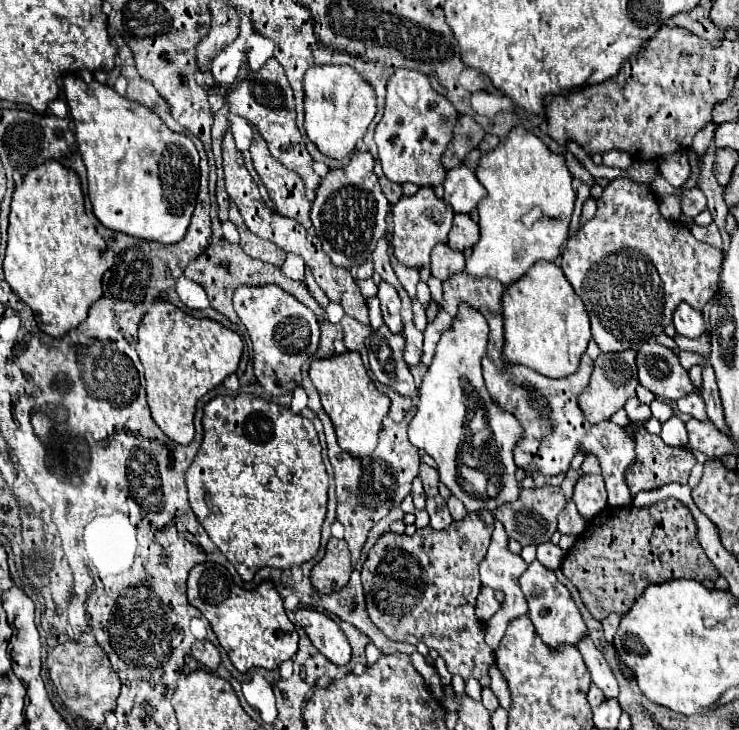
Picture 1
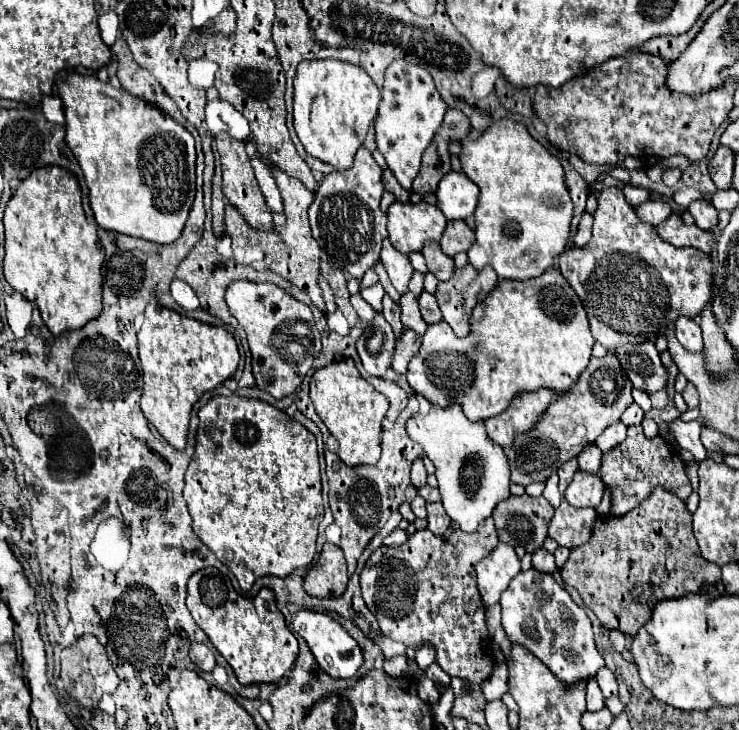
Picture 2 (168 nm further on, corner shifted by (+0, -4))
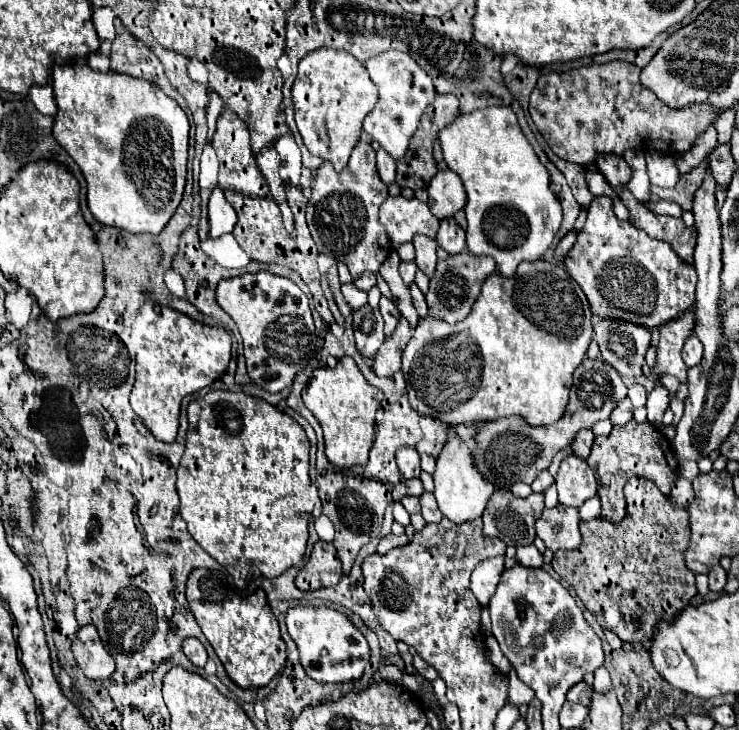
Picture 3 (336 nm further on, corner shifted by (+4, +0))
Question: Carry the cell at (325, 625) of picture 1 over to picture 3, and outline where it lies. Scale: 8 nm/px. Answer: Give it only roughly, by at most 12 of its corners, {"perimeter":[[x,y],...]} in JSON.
{"perimeter":[[329,606],[287,610],[287,630],[317,682],[363,674],[369,646]]}

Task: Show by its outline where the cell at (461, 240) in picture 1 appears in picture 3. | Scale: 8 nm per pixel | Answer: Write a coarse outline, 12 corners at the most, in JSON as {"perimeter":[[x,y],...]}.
{"perimeter":[[441,220],[435,240],[449,254],[465,250],[465,230]]}

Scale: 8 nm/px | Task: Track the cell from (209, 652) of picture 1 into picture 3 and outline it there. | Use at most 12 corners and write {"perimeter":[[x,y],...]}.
{"perimeter":[[197,638],[183,642],[185,656],[195,666],[205,666],[207,652]]}

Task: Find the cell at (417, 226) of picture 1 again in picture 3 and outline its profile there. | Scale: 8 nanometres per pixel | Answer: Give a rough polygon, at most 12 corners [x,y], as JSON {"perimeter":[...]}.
{"perimeter":[[389,196],[379,220],[393,250],[415,234],[435,238],[439,220],[417,198]]}

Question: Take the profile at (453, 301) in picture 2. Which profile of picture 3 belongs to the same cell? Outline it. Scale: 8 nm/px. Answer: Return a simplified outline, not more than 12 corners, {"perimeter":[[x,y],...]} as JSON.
{"perimeter":[[463,250],[439,260],[429,316],[451,326],[469,314],[493,258]]}

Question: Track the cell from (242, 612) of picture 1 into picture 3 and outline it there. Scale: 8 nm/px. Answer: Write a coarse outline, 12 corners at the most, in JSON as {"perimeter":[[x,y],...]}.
{"perimeter":[[195,568],[189,608],[241,688],[287,662],[265,590]]}

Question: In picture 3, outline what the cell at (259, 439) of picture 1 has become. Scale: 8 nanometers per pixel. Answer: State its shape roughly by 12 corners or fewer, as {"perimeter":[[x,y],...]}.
{"perimeter":[[269,402],[187,406],[191,536],[233,576],[305,556],[309,440]]}

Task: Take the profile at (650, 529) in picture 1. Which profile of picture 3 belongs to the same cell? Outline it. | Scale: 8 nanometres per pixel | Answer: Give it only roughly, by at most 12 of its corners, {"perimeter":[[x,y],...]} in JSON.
{"perimeter":[[625,484],[621,522],[557,550],[603,630],[649,642],[697,594],[689,508]]}

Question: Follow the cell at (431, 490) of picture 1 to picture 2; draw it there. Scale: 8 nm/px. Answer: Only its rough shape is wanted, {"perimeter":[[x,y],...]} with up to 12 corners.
{"perimeter":[[421,458],[411,466],[411,482],[415,488],[427,484]]}

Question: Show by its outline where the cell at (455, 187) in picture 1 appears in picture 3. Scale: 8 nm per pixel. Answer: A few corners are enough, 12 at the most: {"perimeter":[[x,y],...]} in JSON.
{"perimeter":[[453,170],[429,182],[429,208],[443,220],[463,210],[463,182]]}

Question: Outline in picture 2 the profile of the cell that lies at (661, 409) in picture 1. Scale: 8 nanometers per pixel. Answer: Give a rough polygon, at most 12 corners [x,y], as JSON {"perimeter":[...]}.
{"perimeter":[[675,420],[669,430],[697,462],[707,456],[699,422]]}

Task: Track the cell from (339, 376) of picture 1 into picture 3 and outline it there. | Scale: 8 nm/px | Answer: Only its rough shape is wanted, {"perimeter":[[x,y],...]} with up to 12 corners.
{"perimeter":[[353,358],[317,368],[303,402],[339,468],[369,460],[381,390]]}

